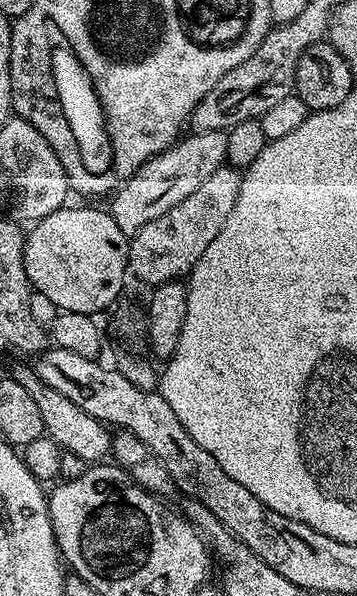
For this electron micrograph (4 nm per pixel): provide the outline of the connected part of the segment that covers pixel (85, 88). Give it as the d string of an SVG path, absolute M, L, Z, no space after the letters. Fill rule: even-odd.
M67 44L53 45L52 67L62 112L66 112L66 120L70 120L70 128L74 132L74 140L78 140L78 148L82 152L86 168L95 174L109 173L112 169L112 145L108 125L104 119L104 109L94 92L94 84L86 68L82 68L78 56L74 56L74 52Z

